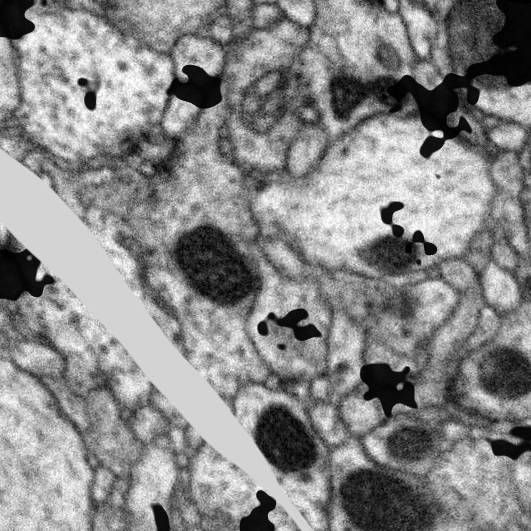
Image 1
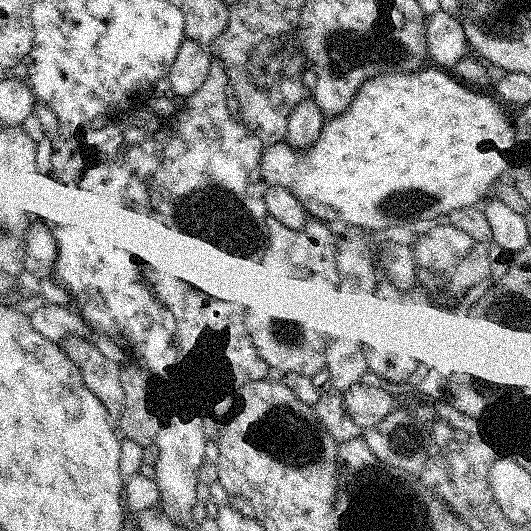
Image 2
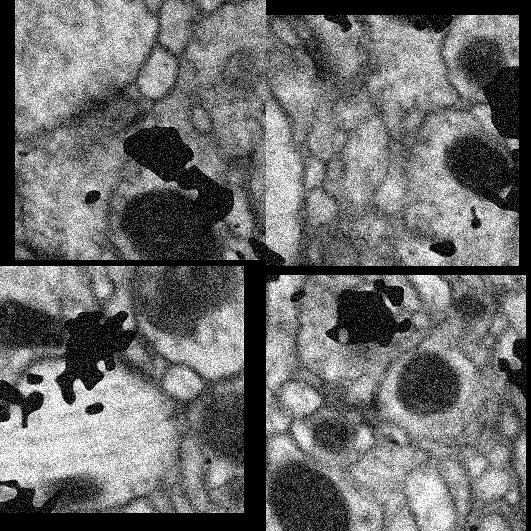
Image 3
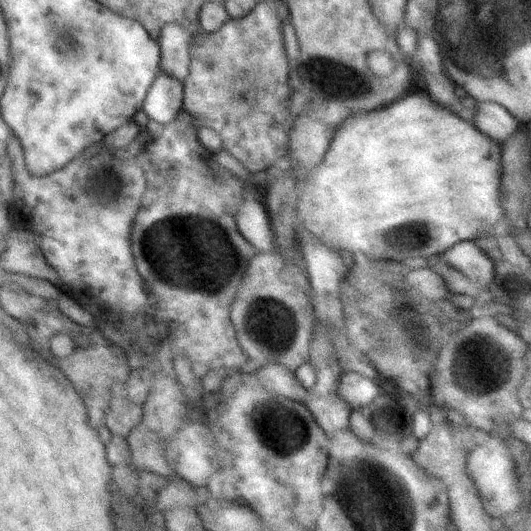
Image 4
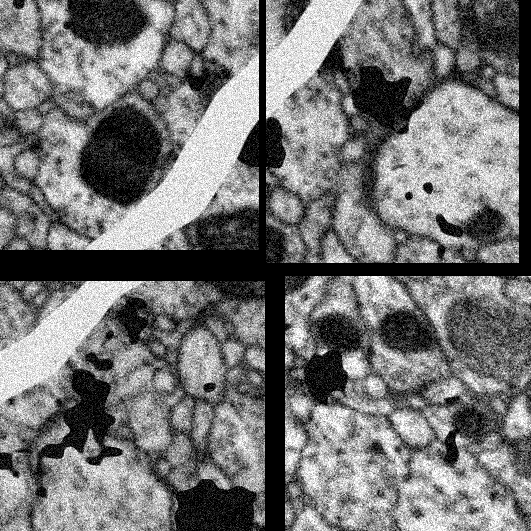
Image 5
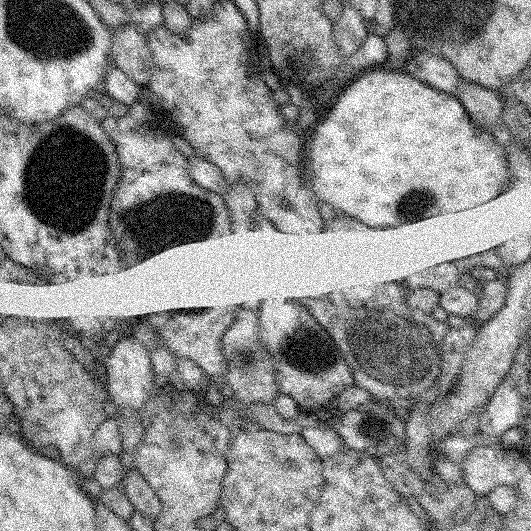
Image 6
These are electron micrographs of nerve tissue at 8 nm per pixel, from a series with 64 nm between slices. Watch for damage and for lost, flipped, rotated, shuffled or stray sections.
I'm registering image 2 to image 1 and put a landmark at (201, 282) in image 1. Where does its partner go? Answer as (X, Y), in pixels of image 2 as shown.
(210, 238)

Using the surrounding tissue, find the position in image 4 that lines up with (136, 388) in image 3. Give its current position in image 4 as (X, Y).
(449, 132)

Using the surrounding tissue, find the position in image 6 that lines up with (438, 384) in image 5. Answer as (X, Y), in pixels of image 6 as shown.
(343, 396)

